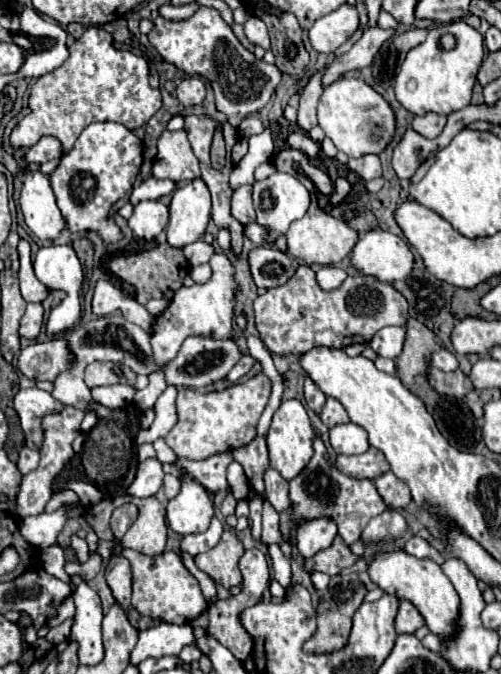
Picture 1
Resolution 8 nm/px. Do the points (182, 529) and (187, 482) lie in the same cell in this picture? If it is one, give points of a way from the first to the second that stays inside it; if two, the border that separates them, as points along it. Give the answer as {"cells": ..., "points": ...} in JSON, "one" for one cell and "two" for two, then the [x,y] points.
{"cells":"one","points":[[185,528]]}

